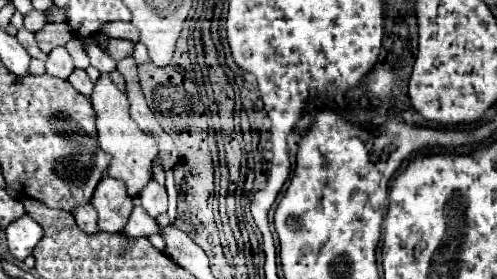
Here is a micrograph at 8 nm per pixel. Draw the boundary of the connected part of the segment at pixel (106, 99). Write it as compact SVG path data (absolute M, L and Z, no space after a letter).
M108 74L100 76L100 80L94 86L90 100L92 100L94 112L96 112L96 130L98 130L100 148L104 148L104 152L108 152L112 156L112 162L108 166L108 176L122 180L126 184L128 196L136 198L152 178L152 166L150 164L152 164L154 156L158 154L158 146L156 146L154 138L144 134L136 126L136 122L130 118L128 98L124 96L124 92L120 92L112 84Z

